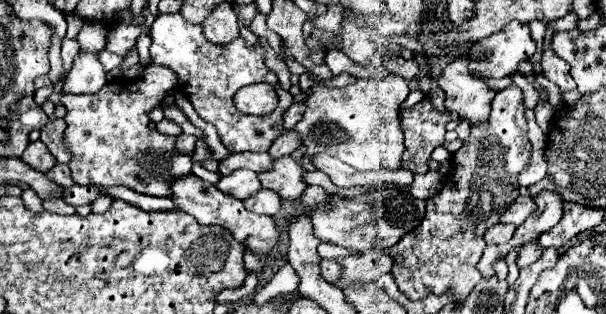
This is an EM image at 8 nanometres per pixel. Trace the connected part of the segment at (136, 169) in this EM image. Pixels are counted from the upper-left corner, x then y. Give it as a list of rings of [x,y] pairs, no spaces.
[[[148,65],[144,71],[144,77],[128,81],[128,79],[116,79],[102,87],[102,91],[94,95],[72,95],[62,93],[62,105],[66,107],[64,121],[68,123],[64,137],[72,151],[70,171],[72,179],[78,185],[124,185],[144,195],[156,195],[156,197],[170,197],[172,195],[172,183],[180,177],[190,175],[192,167],[192,153],[180,153],[176,151],[176,137],[160,135],[156,129],[150,127],[148,113],[154,107],[160,107],[164,97],[176,87],[176,73],[168,71],[160,65]]]

